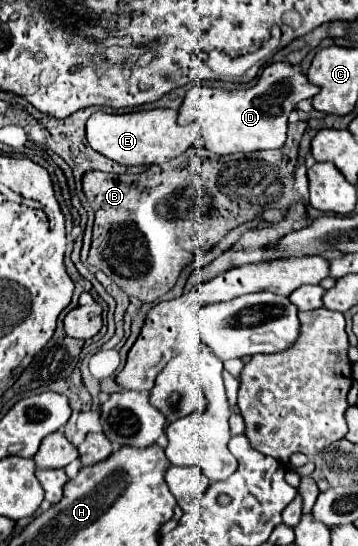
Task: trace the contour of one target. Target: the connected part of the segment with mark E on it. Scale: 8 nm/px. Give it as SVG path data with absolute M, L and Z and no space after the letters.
M153 108L153 110L139 110L129 114L95 112L87 120L87 142L91 144L91 148L125 166L163 164L183 154L199 138L201 138L201 128L197 124L181 126L177 122L177 110L171 108Z

